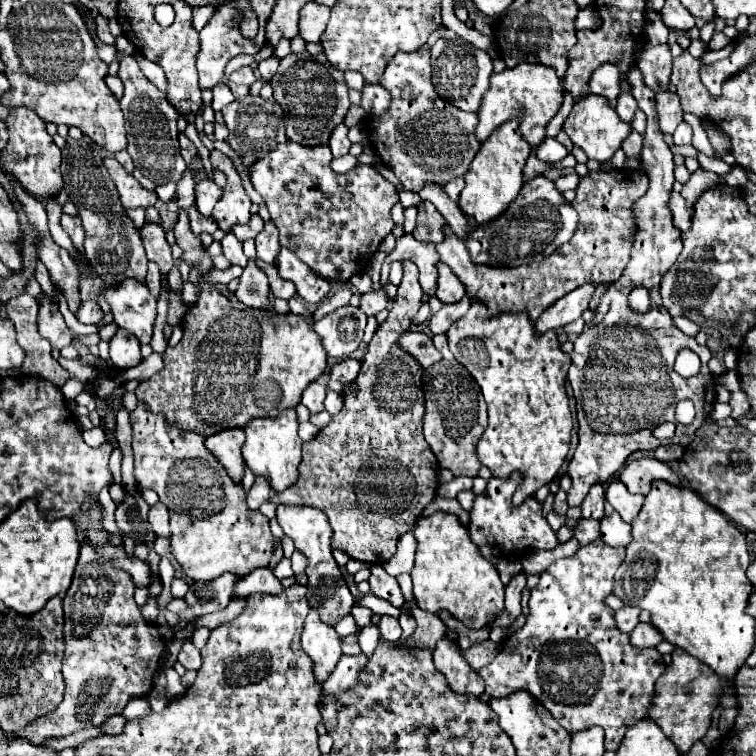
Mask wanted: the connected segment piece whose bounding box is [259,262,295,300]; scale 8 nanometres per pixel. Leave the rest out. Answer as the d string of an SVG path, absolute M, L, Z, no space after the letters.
M259 262L259 268L267 274L267 278L269 278L269 286L271 286L271 292L277 294L277 298L289 300L291 296L295 296L295 284L283 280L283 278L279 278L275 266L271 266L271 264L267 264L267 262Z

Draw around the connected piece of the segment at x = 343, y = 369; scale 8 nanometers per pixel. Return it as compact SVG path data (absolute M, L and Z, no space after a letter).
M343 358L341 362L337 362L331 368L329 374L331 374L331 380L339 380L343 384L349 384L359 374L359 368L361 368L359 360L355 360L355 358Z

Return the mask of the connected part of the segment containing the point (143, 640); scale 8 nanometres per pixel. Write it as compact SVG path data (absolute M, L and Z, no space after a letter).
M83 538L73 582L63 598L65 652L61 674L65 678L65 698L51 714L37 718L31 722L31 726L19 730L17 736L35 744L43 744L49 738L63 738L77 730L101 726L109 716L121 714L133 696L147 696L153 690L157 678L155 674L159 674L161 658L165 654L165 640L159 634L159 626L143 618L139 606L133 600L133 592L135 584L131 582L131 576L117 568L109 558L103 558L89 538Z

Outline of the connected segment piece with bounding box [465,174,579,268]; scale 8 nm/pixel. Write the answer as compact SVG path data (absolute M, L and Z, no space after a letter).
M537 174L531 178L515 202L489 226L477 226L467 236L467 250L475 264L499 266L499 268L513 268L513 266L527 266L531 262L539 262L545 256L553 254L561 244L569 242L577 230L579 218L577 210L563 198L557 190L555 182Z

